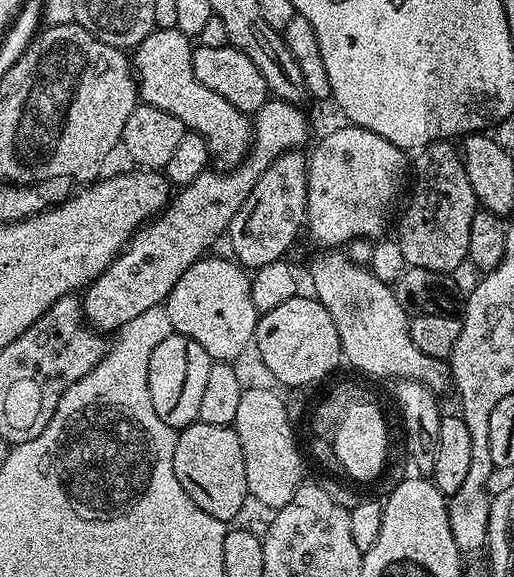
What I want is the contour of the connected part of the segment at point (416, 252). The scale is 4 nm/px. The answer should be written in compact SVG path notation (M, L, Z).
M446 140L435 144L427 144L418 149L419 156L413 160L413 176L415 172L415 189L411 192L411 201L399 220L397 239L401 246L401 254L405 254L405 262L412 268L424 268L427 274L451 274L467 260L469 250L469 226L473 226L473 218L477 211L477 201L473 194L473 186L469 186L469 178L463 169L463 157L458 151L451 149Z

